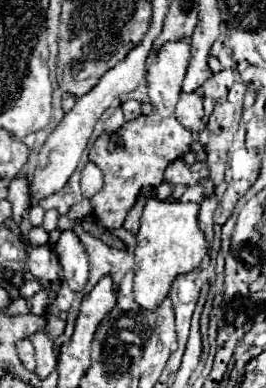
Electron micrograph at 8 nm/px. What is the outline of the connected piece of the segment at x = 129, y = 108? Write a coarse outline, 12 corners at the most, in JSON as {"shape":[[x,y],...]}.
{"shape":[[127,101],[121,105],[125,121],[141,115],[139,101]]}

